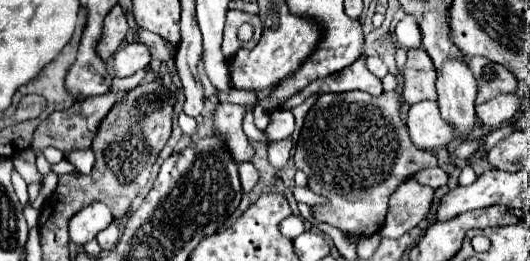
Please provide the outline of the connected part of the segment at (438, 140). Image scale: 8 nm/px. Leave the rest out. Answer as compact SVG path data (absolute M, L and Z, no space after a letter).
M417 102L407 112L407 128L411 142L421 148L435 152L439 146L447 146L453 140L453 130L441 118L435 102Z

